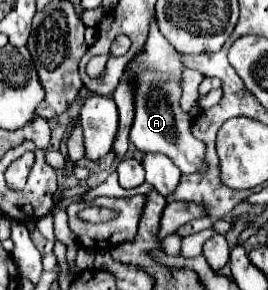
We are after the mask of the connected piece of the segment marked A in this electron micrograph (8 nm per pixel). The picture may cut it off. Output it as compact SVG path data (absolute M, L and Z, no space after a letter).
M156 21L150 27L150 37L146 47L134 61L127 64L134 85L134 123L130 129L130 141L142 153L164 153L182 173L202 171L204 165L204 143L194 139L190 133L192 117L180 109L182 95L182 53L178 53L158 31Z

